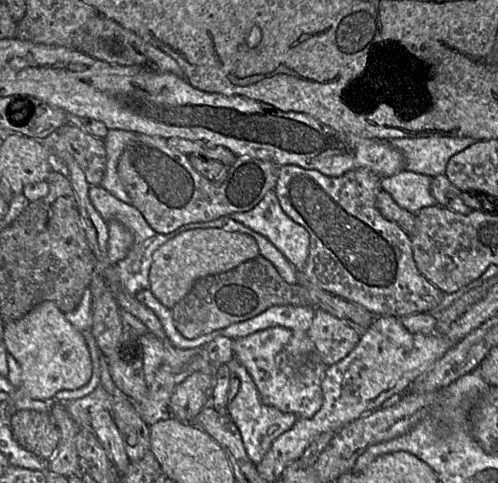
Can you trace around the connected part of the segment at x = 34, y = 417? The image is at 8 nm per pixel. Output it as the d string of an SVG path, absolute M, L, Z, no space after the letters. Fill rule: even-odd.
M17 410L10 418L13 438L25 450L43 461L55 455L60 431L50 412Z

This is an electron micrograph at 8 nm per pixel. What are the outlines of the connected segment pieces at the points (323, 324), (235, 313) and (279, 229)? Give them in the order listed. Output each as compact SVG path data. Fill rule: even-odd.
M315 309L306 334L327 366L345 358L356 347L361 336L354 327L320 309Z
M258 255L229 271L200 278L171 311L177 331L186 339L196 339L215 330L223 330L232 324L251 319L276 305L314 308L306 288L285 282L273 264Z
M274 191L268 192L251 210L234 213L229 215L229 217L267 238L298 272L302 272L308 258L310 244L309 234L304 227L294 222L283 211Z

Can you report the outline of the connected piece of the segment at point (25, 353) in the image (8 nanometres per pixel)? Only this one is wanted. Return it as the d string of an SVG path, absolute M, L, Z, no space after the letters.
M52 301L40 303L24 317L6 322L2 342L8 353L22 367L22 385L10 395L14 402L27 397L51 403L57 392L79 389L85 386L92 377L93 362L84 334L66 319L65 313Z

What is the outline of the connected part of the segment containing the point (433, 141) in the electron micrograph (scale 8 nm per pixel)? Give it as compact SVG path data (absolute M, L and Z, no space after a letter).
M429 136L421 138L396 138L387 140L394 148L398 149L405 160L405 170L434 177L444 174L449 159L478 142L470 137L453 138L447 136Z

